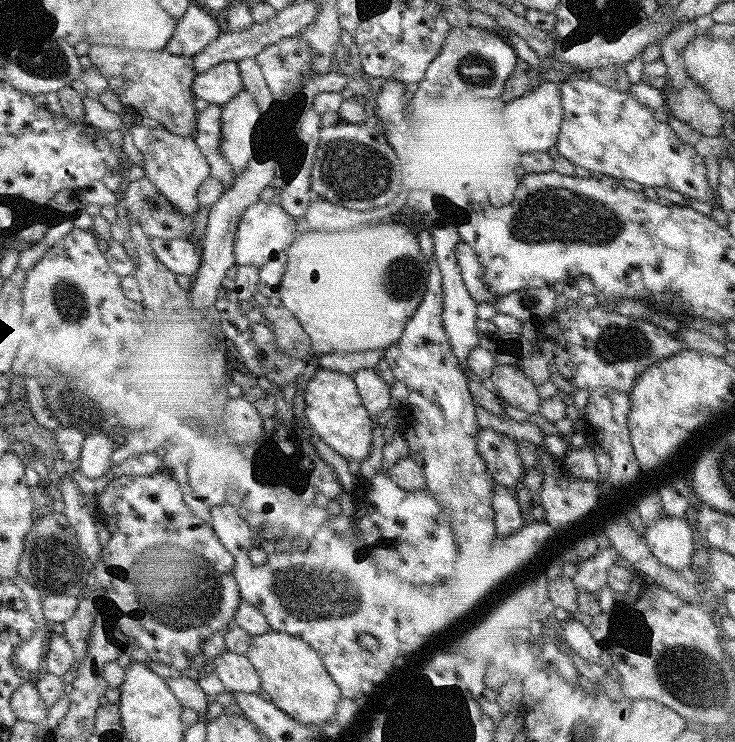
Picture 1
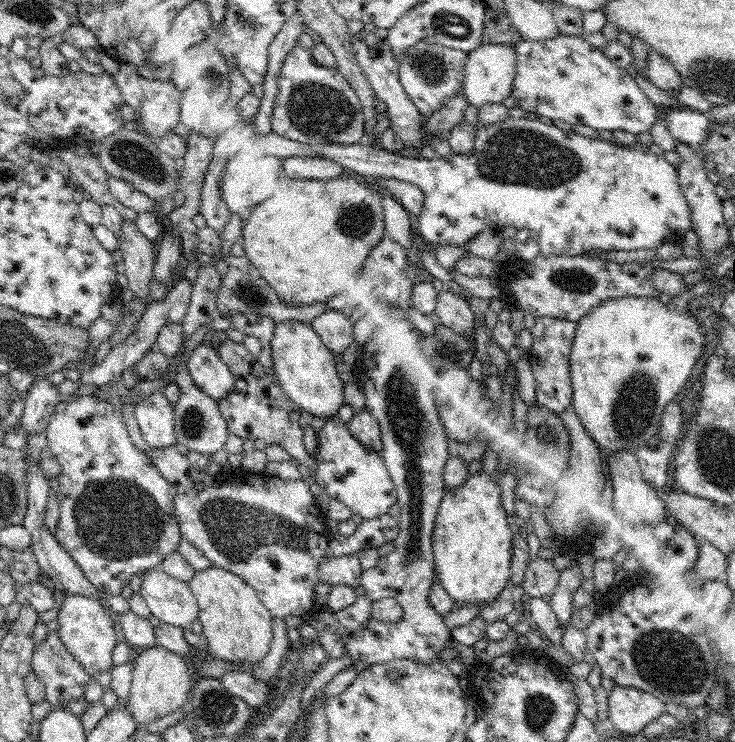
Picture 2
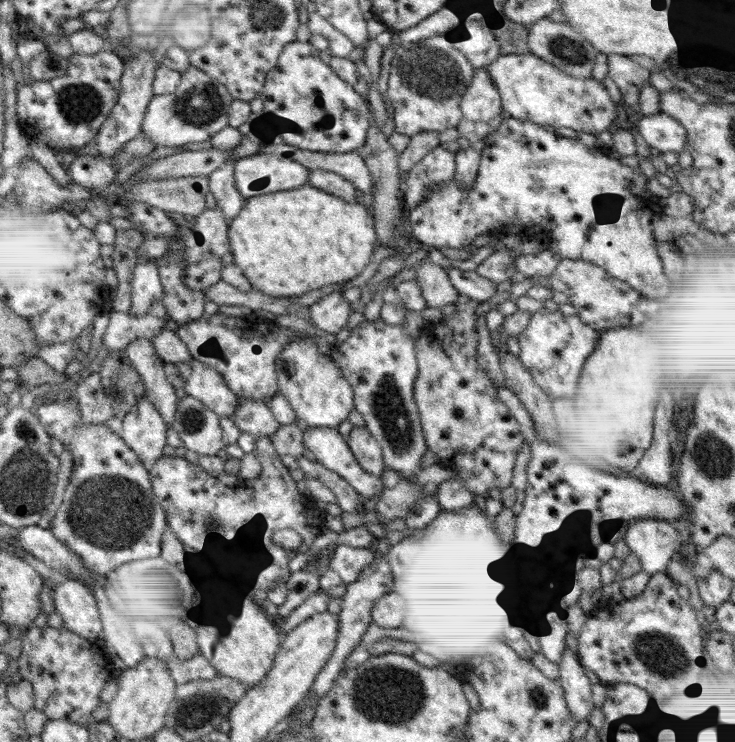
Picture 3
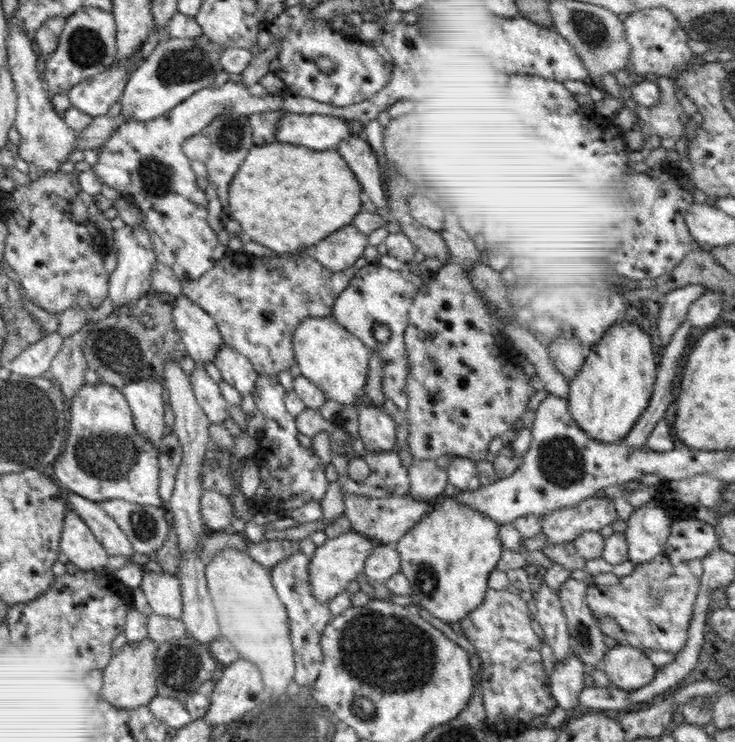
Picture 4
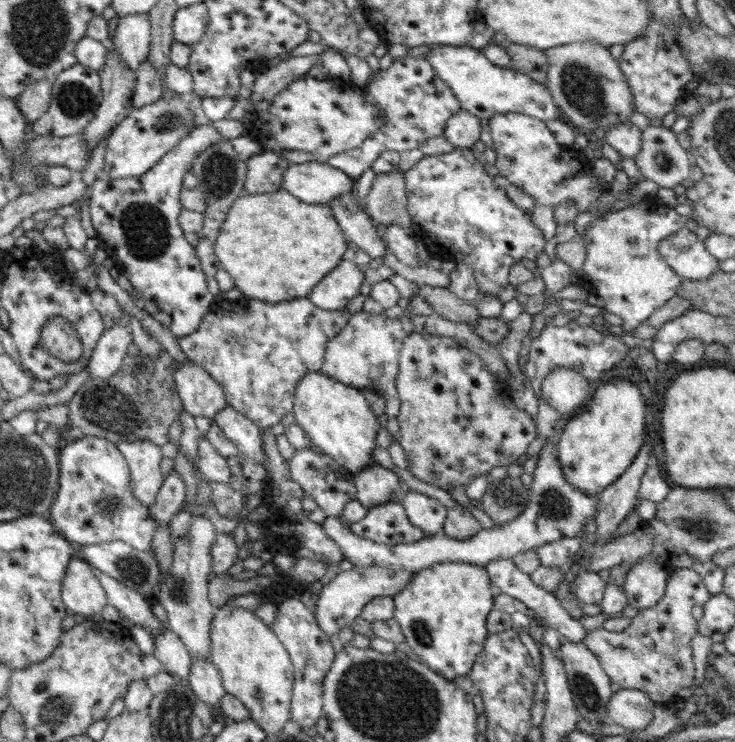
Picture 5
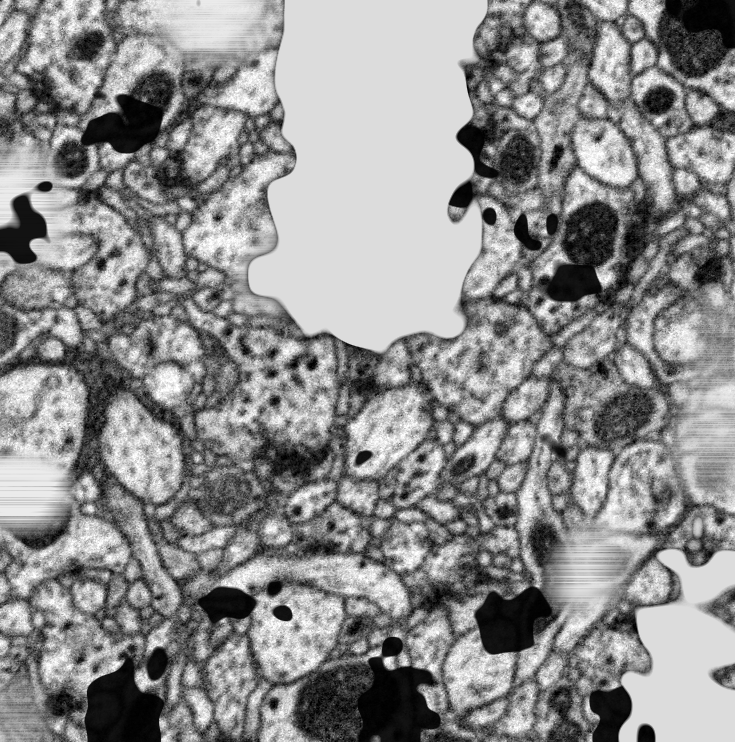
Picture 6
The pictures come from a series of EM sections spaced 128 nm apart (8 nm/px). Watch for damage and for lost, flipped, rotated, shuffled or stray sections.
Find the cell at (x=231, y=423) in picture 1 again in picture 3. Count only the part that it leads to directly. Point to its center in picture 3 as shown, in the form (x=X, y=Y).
(x=206, y=385)

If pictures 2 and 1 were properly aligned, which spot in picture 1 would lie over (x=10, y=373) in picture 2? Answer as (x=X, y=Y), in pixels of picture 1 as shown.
(x=56, y=437)

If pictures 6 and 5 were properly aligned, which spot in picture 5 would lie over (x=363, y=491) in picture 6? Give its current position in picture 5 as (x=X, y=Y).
(x=371, y=491)

